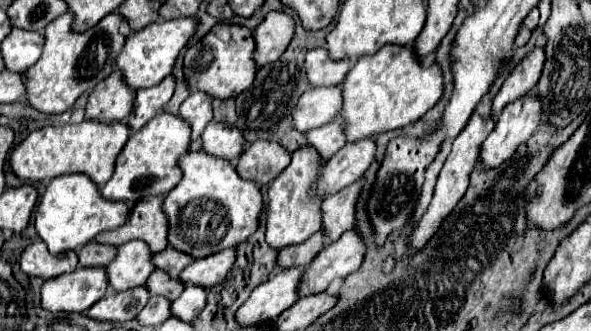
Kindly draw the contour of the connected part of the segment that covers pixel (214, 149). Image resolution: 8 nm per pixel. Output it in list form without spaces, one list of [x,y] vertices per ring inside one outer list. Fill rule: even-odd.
[[[211,121],[205,127],[205,131],[201,135],[201,141],[203,141],[203,151],[205,153],[227,159],[227,161],[235,161],[235,159],[239,159],[239,155],[243,151],[243,141],[245,139],[243,139],[239,129],[229,127],[227,123]]]

